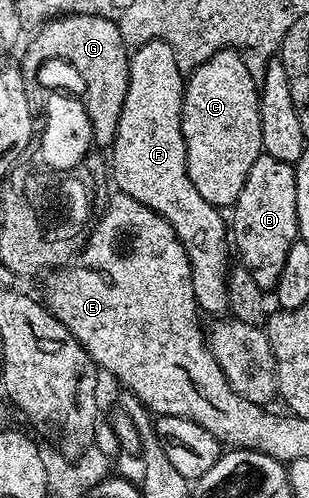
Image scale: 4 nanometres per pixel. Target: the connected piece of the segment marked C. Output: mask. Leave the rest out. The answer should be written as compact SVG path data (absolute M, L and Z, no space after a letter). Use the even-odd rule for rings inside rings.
M233 47L218 48L216 53L192 73L188 74L185 83L185 98L181 104L181 126L183 139L187 147L187 175L191 175L191 183L195 183L195 191L207 199L207 203L218 207L231 207L239 199L239 191L243 191L243 183L247 183L247 175L255 159L263 156L261 147L261 116L259 107L259 81L249 70L249 65L240 57L242 55Z

